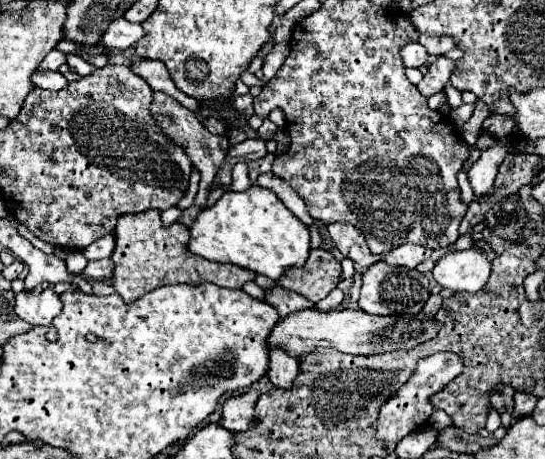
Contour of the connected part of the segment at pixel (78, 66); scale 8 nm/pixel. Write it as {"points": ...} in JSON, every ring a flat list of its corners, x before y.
{"points":[[68,55,68,57,66,57,66,63,68,63,78,75,82,75,82,77,84,77,86,73,92,73,92,71,96,69,96,67,92,67,90,63,86,63,86,61,84,61,82,57,78,57,78,55]]}

